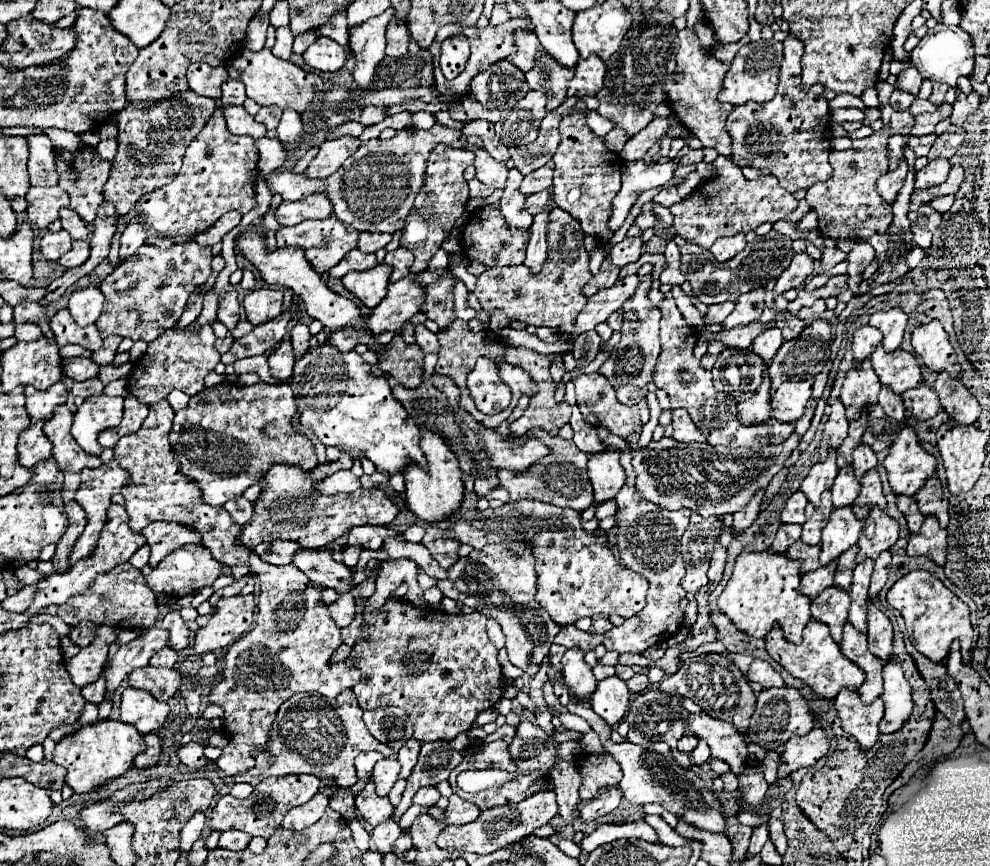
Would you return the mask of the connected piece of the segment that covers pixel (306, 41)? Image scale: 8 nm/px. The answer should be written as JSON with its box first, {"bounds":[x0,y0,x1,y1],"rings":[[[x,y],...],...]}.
{"bounds":[294,29,318,55],"rings":[[[314,29],[312,33],[302,33],[302,35],[298,35],[298,37],[294,39],[294,53],[300,53],[300,55],[302,55],[314,39],[318,39],[318,29]]]}

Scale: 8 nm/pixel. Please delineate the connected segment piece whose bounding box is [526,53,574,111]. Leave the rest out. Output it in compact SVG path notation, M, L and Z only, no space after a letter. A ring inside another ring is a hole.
M542 53L534 69L526 73L526 81L530 89L536 89L548 95L546 111L554 111L566 101L568 81L572 77L574 77L574 69L558 67L558 63L554 63L554 59L550 59L546 53Z

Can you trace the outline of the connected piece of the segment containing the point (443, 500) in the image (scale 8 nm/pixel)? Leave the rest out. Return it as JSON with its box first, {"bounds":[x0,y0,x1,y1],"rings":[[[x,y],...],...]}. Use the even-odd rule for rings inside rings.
{"bounds":[404,427,464,523],"rings":[[[422,427],[420,431],[422,431],[422,449],[424,449],[426,459],[428,459],[428,473],[420,467],[414,467],[414,465],[406,467],[406,471],[404,471],[406,505],[420,521],[426,521],[426,523],[444,521],[448,517],[458,515],[458,511],[460,511],[460,505],[464,499],[462,471],[458,467],[456,455],[450,451],[450,447],[446,445],[446,441],[440,435],[426,431],[426,427]]]}

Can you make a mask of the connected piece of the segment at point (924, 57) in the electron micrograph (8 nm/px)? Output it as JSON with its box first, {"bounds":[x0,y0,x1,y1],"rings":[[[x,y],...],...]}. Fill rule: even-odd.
{"bounds":[910,23,974,105],"rings":[[[938,23],[932,31],[926,33],[926,37],[920,39],[916,49],[910,53],[912,63],[918,67],[918,71],[930,79],[930,81],[944,81],[944,83],[934,83],[934,91],[930,95],[930,103],[942,105],[946,91],[950,87],[956,87],[958,77],[962,75],[972,75],[974,71],[974,45],[970,41],[970,35],[962,31],[960,27],[950,27],[944,23]]]}

